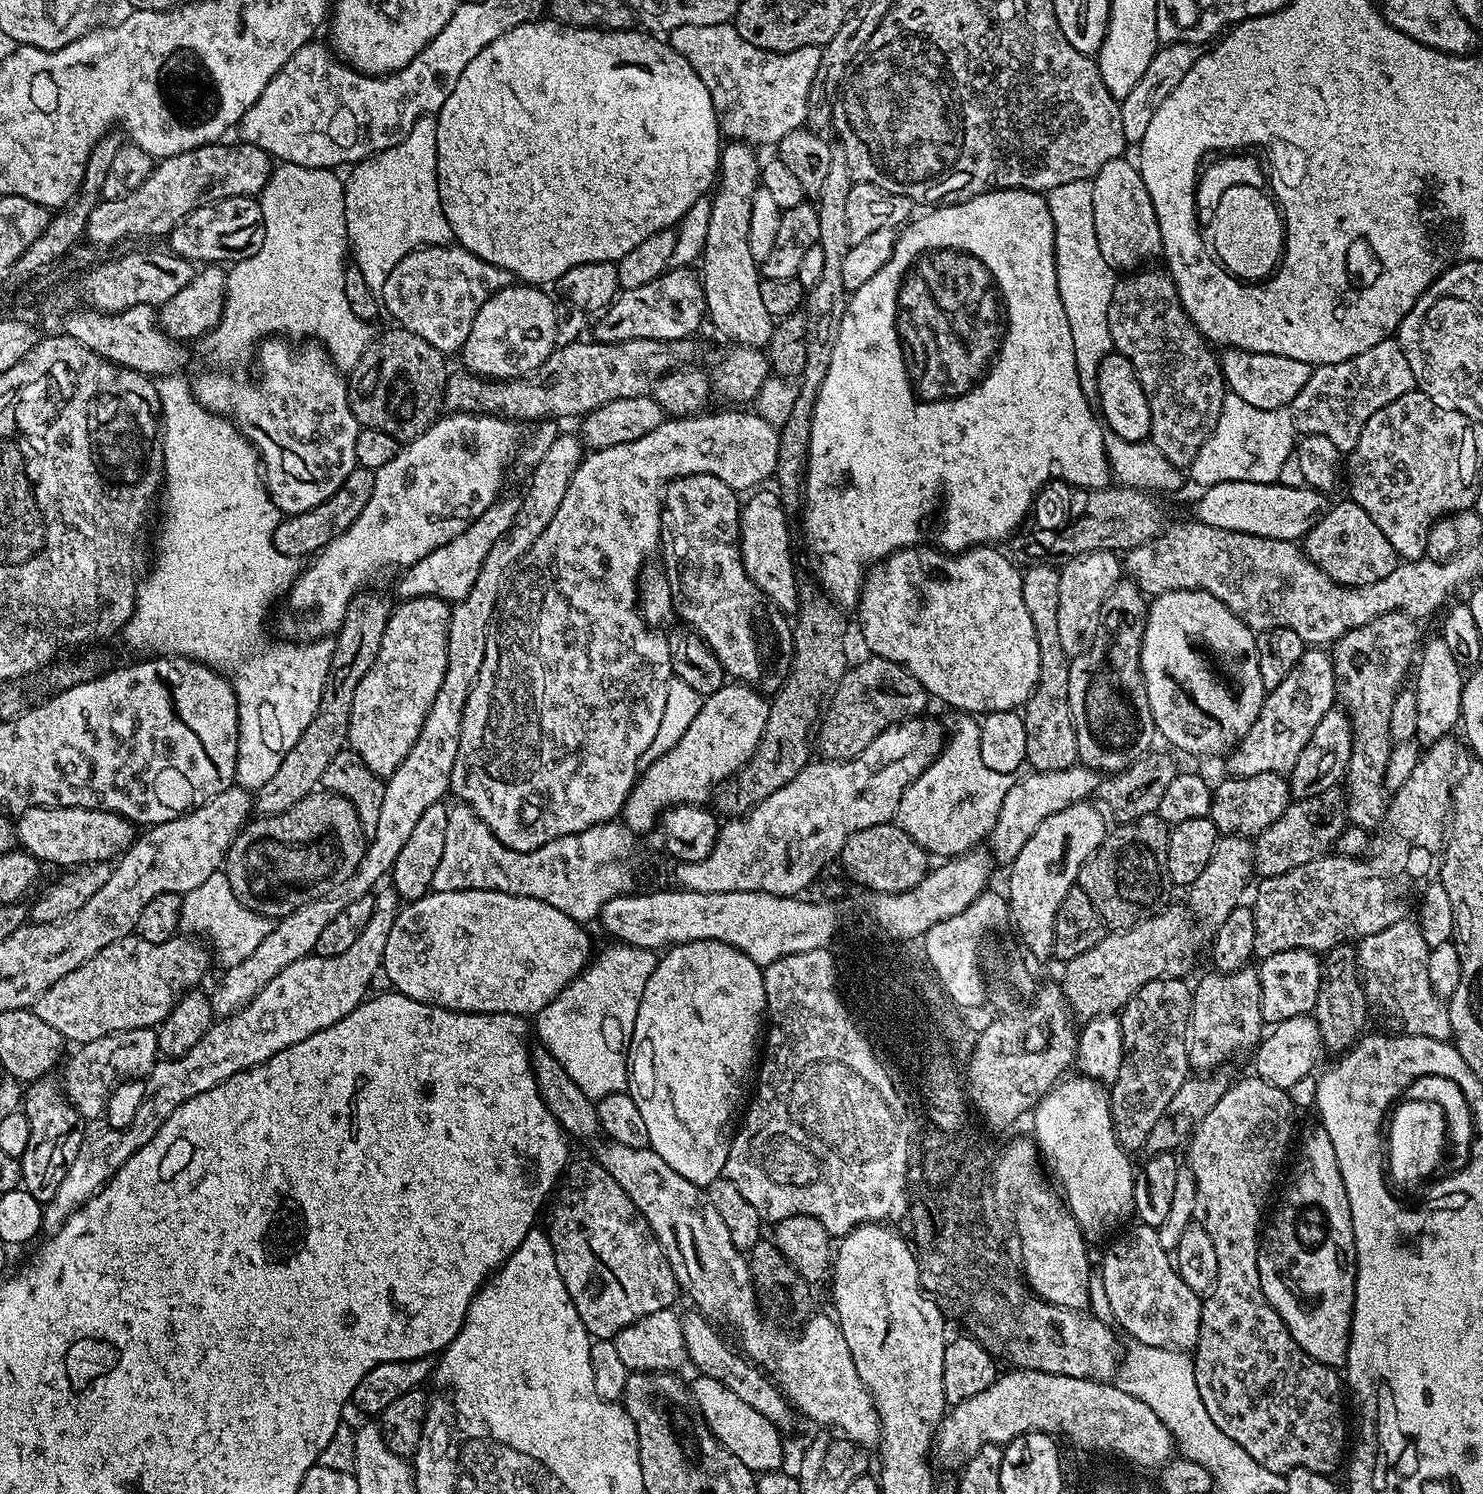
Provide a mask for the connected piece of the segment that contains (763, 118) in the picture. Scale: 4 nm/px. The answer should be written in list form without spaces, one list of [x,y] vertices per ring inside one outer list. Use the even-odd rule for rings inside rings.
[[[731,23],[718,26],[678,26],[667,33],[666,39],[694,70],[702,82],[706,82],[706,90],[710,90],[710,98],[714,102],[716,120],[720,123],[721,133],[729,141],[743,142],[753,146],[760,144],[779,145],[790,130],[805,127],[808,122],[808,99],[812,93],[814,74],[818,74],[820,48],[802,46],[793,52],[767,52],[758,46],[750,46],[742,34]]]

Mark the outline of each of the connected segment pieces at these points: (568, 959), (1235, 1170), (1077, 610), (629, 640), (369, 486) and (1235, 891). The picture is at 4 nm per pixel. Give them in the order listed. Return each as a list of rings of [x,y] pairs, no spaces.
[[[446,890],[445,892],[430,891],[422,898],[405,903],[403,907],[399,909],[396,916],[396,921],[391,927],[390,936],[386,941],[386,950],[383,961],[382,972],[383,975],[388,975],[388,980],[395,991],[401,992],[403,996],[409,996],[414,998],[418,1002],[423,1004],[433,1004],[439,1008],[448,1008],[451,1012],[501,1012],[502,1014],[514,1014],[515,1016],[522,1016],[525,1018],[535,1017],[537,1012],[542,1009],[554,999],[558,994],[562,994],[562,990],[566,990],[566,986],[571,980],[576,979],[585,968],[588,967],[590,961],[593,959],[594,951],[592,952],[592,940],[588,937],[589,929],[585,925],[579,924],[574,918],[570,918],[570,914],[562,914],[562,910],[554,910],[554,906],[550,906],[546,902],[538,902],[538,898],[522,898],[521,896],[515,896],[514,894],[502,894],[498,890]]]
[[[1249,1074],[1245,1080],[1240,1080],[1237,1084],[1236,1081],[1229,1083],[1226,1094],[1222,1094],[1222,1098],[1218,1098],[1218,1103],[1214,1106],[1214,1110],[1210,1110],[1210,1114],[1202,1117],[1200,1123],[1196,1125],[1196,1131],[1187,1141],[1188,1160],[1186,1160],[1186,1166],[1194,1174],[1194,1186],[1196,1187],[1196,1215],[1194,1220],[1195,1223],[1204,1227],[1206,1234],[1210,1234],[1210,1239],[1214,1242],[1214,1250],[1218,1254],[1218,1278],[1211,1292],[1203,1297],[1200,1306],[1200,1333],[1196,1339],[1196,1347],[1191,1361],[1194,1366],[1194,1378],[1198,1382],[1198,1394],[1202,1398],[1202,1406],[1206,1406],[1206,1414],[1210,1414],[1214,1426],[1218,1426],[1218,1430],[1222,1430],[1222,1434],[1226,1434],[1226,1438],[1234,1438],[1234,1442],[1238,1442],[1238,1446],[1242,1446],[1242,1450],[1246,1450],[1246,1454],[1250,1454],[1250,1458],[1254,1458],[1262,1466],[1266,1466],[1266,1470],[1281,1474],[1287,1474],[1300,1465],[1304,1465],[1312,1471],[1332,1474],[1344,1456],[1344,1396],[1340,1393],[1340,1384],[1342,1388],[1341,1373],[1337,1369],[1329,1368],[1328,1365],[1318,1362],[1313,1356],[1306,1354],[1306,1350],[1302,1350],[1302,1346],[1298,1346],[1298,1342],[1294,1342],[1286,1322],[1282,1322],[1282,1318],[1276,1313],[1274,1306],[1270,1306],[1270,1302],[1262,1290],[1262,1282],[1258,1274],[1258,1262],[1256,1261],[1258,1241],[1262,1235],[1260,1215],[1263,1214],[1264,1203],[1267,1202],[1268,1195],[1271,1194],[1272,1187],[1276,1184],[1276,1175],[1279,1174],[1280,1167],[1284,1164],[1284,1155],[1287,1154],[1288,1143],[1292,1140],[1292,1112],[1294,1113],[1294,1105],[1285,1089],[1266,1082],[1258,1075]]]
[[[1099,551],[1073,556],[1065,564],[1058,578],[1058,635],[1062,637],[1062,650],[1071,658],[1081,656],[1094,642],[1102,602],[1122,578],[1122,560],[1117,553]]]
[[[754,410],[728,411],[732,412],[716,412],[713,416],[697,414],[665,418],[662,426],[658,426],[658,430],[650,430],[646,438],[634,438],[634,442],[622,442],[622,446],[589,451],[580,461],[574,478],[570,478],[570,486],[566,486],[566,498],[562,498],[558,514],[550,518],[550,526],[542,530],[538,542],[530,546],[507,581],[494,617],[494,627],[488,634],[482,670],[475,686],[470,690],[462,714],[462,734],[458,742],[458,758],[454,758],[454,770],[450,774],[450,792],[453,797],[456,795],[455,799],[459,803],[472,808],[474,814],[482,818],[486,826],[490,826],[498,842],[502,842],[510,850],[538,850],[546,846],[546,842],[554,842],[554,838],[578,834],[590,826],[607,824],[623,813],[626,798],[632,793],[632,786],[638,779],[640,759],[649,755],[654,733],[662,722],[666,694],[674,679],[668,637],[663,631],[645,622],[638,603],[638,585],[640,573],[645,567],[644,559],[652,551],[655,553],[660,546],[660,506],[664,490],[673,480],[690,474],[710,474],[726,482],[726,486],[731,488],[756,490],[763,485],[760,484],[763,480],[771,481],[776,474],[780,445],[778,429]]]
[[[357,466],[350,478],[346,478],[346,482],[342,482],[342,486],[338,486],[338,490],[330,494],[330,498],[326,498],[326,502],[293,516],[285,515],[272,535],[278,554],[286,554],[293,558],[312,558],[323,552],[329,542],[350,530],[354,522],[358,522],[358,514],[366,510],[366,502],[370,502],[370,494],[374,494],[375,477],[376,474],[368,468]]]
[[[1217,835],[1214,854],[1210,854],[1210,862],[1206,862],[1202,874],[1198,874],[1198,878],[1194,878],[1194,882],[1186,888],[1186,907],[1199,927],[1201,924],[1209,930],[1219,928],[1229,917],[1230,912],[1242,904],[1245,899],[1244,891],[1248,888],[1248,879],[1253,879],[1254,876],[1252,845],[1253,841],[1247,836]]]

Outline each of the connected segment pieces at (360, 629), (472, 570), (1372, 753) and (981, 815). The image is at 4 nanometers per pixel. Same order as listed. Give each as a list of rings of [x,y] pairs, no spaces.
[[[361,590],[353,596],[346,610],[346,618],[339,632],[335,633],[332,645],[332,661],[326,678],[326,686],[322,690],[322,702],[313,713],[310,726],[302,734],[302,738],[286,754],[282,766],[274,773],[274,778],[266,782],[254,792],[254,812],[257,817],[277,816],[290,806],[302,802],[311,792],[317,791],[326,766],[348,743],[348,727],[350,726],[350,709],[354,706],[354,690],[358,690],[358,682],[366,678],[366,670],[374,666],[374,658],[378,658],[378,650],[382,646],[382,634],[386,634],[386,622],[392,617],[393,601],[384,596],[367,596]]]
[[[497,499],[496,503],[491,504],[478,519],[469,523],[468,529],[458,534],[458,538],[438,546],[438,550],[426,554],[426,558],[407,569],[396,588],[399,599],[406,601],[413,600],[415,596],[436,596],[440,600],[455,602],[466,598],[474,582],[478,582],[482,564],[486,562],[486,556],[490,554],[496,540],[502,539],[516,522],[517,501],[504,499]]]
[[[1387,612],[1366,626],[1350,630],[1330,648],[1336,698],[1352,723],[1352,753],[1346,773],[1346,816],[1357,828],[1376,830],[1384,819],[1384,775],[1394,745],[1390,735],[1390,710],[1404,674],[1407,670],[1409,673],[1414,664],[1413,657],[1411,660],[1408,655],[1412,647],[1413,652],[1417,647],[1416,624],[1406,612]]]
[[[968,714],[959,715],[956,719],[955,731],[949,735],[936,760],[907,788],[894,817],[900,829],[905,830],[929,855],[939,858],[958,856],[979,845],[976,843],[979,840],[981,843],[995,826],[1006,794],[1024,777],[1022,770],[1001,774],[987,767],[982,759],[979,721]]]

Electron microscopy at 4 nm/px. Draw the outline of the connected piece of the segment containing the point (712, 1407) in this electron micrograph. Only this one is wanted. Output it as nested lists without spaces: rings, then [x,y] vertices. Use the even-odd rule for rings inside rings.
[[[697,1375],[696,1381],[691,1381],[690,1391],[694,1401],[694,1407],[702,1414],[704,1423],[712,1432],[713,1438],[726,1450],[730,1450],[730,1454],[734,1454],[742,1462],[742,1466],[746,1466],[754,1474],[763,1474],[766,1472],[777,1471],[781,1467],[780,1464],[784,1460],[784,1444],[780,1441],[782,1436],[781,1429],[775,1428],[770,1422],[770,1418],[762,1418],[762,1414],[758,1414],[758,1410],[754,1410],[754,1406],[742,1402],[742,1398],[738,1398],[738,1394],[734,1394],[734,1390],[730,1390],[727,1386],[722,1386],[722,1382],[714,1382],[714,1378],[709,1376]]]

